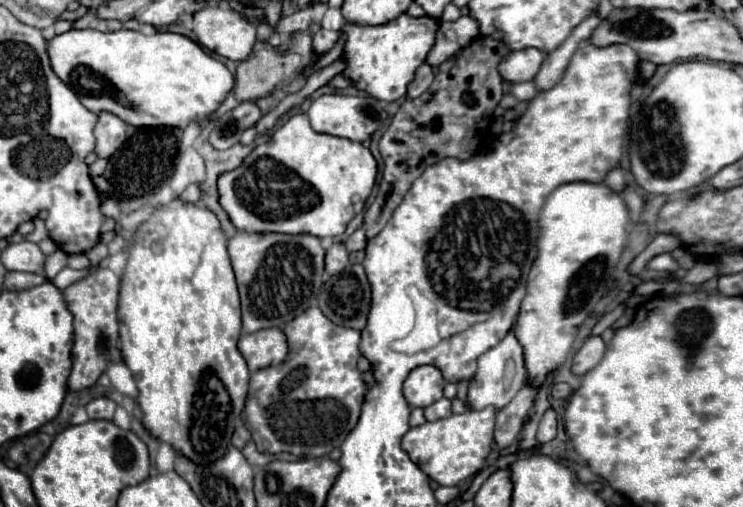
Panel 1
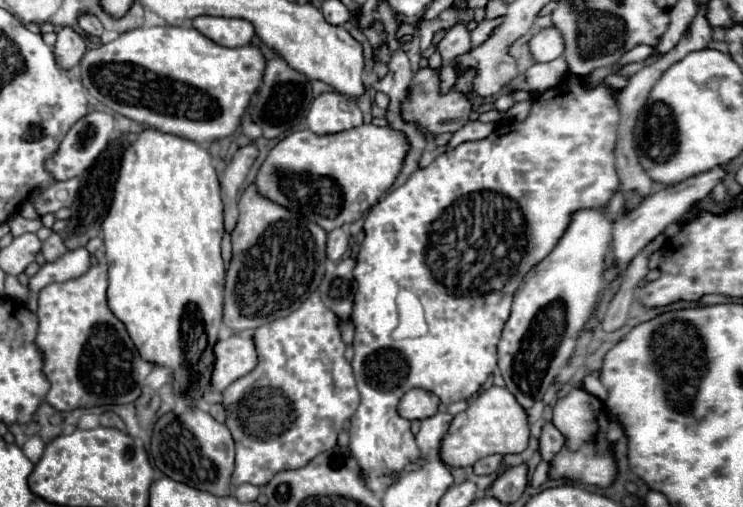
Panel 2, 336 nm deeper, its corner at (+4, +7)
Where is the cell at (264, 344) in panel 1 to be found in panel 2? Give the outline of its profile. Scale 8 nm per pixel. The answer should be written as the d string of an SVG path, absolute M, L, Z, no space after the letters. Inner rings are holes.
M241 333L217 341L213 353L215 353L215 365L211 375L211 387L217 391L227 389L233 381L247 375L257 365L257 351L253 339L243 337Z

